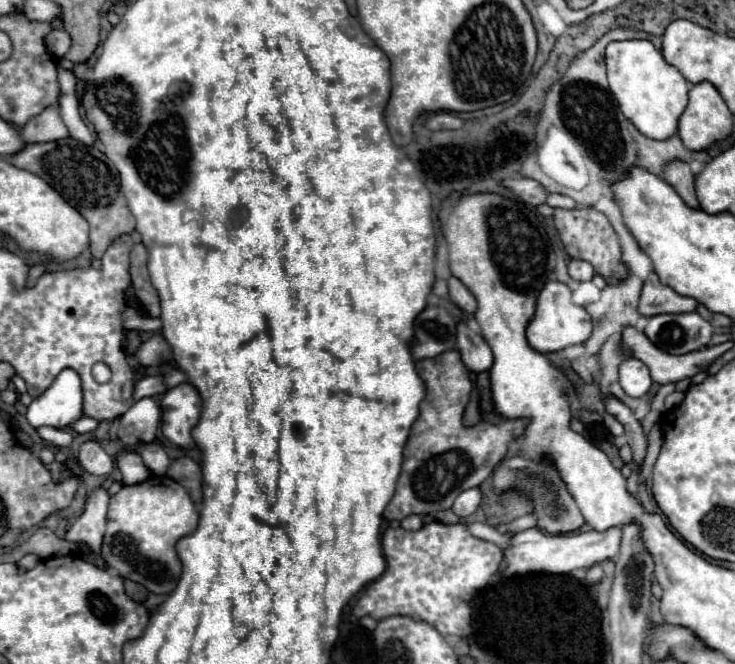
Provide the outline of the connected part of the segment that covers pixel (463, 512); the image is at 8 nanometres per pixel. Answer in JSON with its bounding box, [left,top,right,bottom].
[451,488,481,518]

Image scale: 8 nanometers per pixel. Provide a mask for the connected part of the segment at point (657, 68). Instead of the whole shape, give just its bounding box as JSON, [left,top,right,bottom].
[607,40,687,140]

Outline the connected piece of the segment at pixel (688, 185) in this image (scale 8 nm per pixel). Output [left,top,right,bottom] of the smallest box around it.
[663,162,699,208]

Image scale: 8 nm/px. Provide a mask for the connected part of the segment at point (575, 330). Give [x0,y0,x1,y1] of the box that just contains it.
[527,270,601,354]

